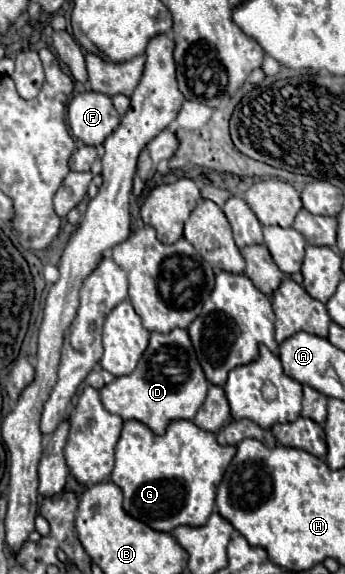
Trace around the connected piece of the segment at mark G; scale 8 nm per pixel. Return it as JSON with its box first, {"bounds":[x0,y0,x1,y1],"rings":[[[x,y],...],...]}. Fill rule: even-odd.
{"bounds":[110,419,234,531],"rings":[[[130,419],[124,421],[110,479],[124,493],[124,509],[152,529],[172,531],[178,525],[200,527],[214,511],[216,489],[234,455],[234,445],[218,445],[216,435],[200,429],[194,421],[170,421],[166,433],[156,435],[144,423]]]}

